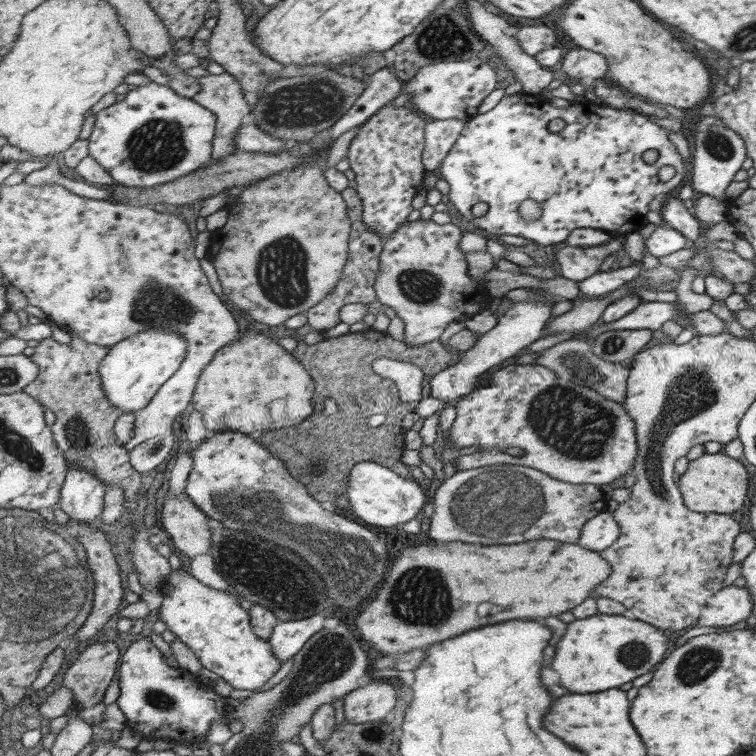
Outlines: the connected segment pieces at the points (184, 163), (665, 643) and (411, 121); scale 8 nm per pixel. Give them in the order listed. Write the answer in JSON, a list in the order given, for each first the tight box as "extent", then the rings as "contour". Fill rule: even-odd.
[{"extent":[89,82,217,189],"contour":[[[146,82],[131,89],[121,101],[98,112],[89,137],[90,154],[111,173],[117,183],[145,189],[157,188],[181,177],[191,176],[196,170],[212,164],[216,126],[217,115],[196,102],[195,98],[179,96],[168,85]]]},{"extent":[553,613,669,694],"contour":[[[597,613],[589,618],[577,620],[569,624],[567,634],[557,644],[557,654],[553,660],[553,670],[561,674],[561,684],[577,694],[591,694],[603,692],[609,688],[623,686],[627,682],[633,682],[637,676],[649,672],[655,664],[660,664],[665,650],[669,648],[669,640],[661,634],[661,629],[632,615],[613,615]]]},{"extent":[348,106,429,241],"contour":[[[407,106],[383,108],[363,124],[348,147],[349,165],[356,174],[354,185],[364,204],[364,221],[385,241],[409,222],[413,196],[417,196],[426,178],[423,156],[428,123],[429,119],[423,120]]]}]

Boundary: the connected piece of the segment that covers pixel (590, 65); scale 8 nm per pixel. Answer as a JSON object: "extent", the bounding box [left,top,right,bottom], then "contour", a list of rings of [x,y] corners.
{"extent":[561,47,610,83],"contour":[[[581,47],[571,49],[561,62],[561,68],[571,78],[579,78],[583,83],[593,79],[609,79],[610,66],[604,54]]]}

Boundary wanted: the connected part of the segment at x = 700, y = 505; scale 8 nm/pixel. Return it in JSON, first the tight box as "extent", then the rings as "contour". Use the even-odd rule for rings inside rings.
{"extent":[676,453,747,515],"contour":[[[723,453],[707,454],[693,461],[688,461],[687,468],[676,476],[683,504],[689,510],[698,513],[715,513],[730,515],[739,510],[742,500],[747,496],[747,472],[737,459],[729,458]]]}

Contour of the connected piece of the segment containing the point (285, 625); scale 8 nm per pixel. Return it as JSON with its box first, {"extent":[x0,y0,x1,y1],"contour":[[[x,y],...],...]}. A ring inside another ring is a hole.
{"extent":[268,612,329,662],"contour":[[[329,612],[298,621],[279,621],[268,640],[272,644],[272,651],[281,662],[293,660],[305,643],[324,627],[327,618]]]}

